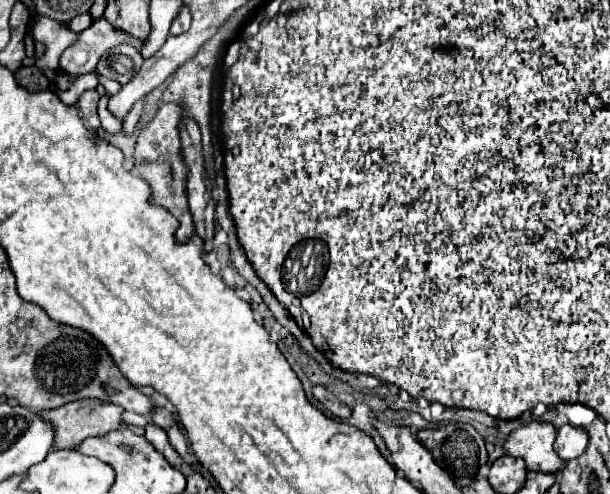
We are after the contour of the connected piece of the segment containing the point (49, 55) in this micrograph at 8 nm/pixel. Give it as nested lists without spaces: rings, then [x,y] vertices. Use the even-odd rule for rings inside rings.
[[[38,18],[34,26],[34,40],[46,44],[46,54],[36,60],[35,65],[45,71],[58,70],[58,58],[60,54],[76,40],[76,34],[68,30],[64,24],[58,24],[48,18]]]

